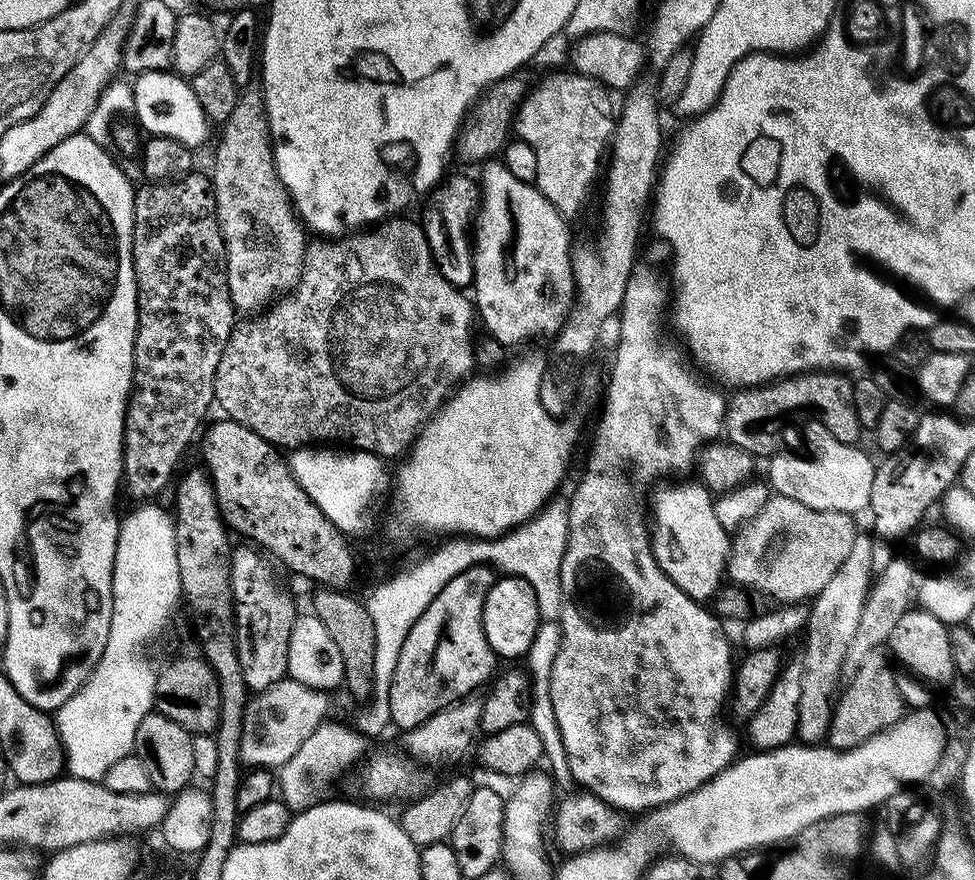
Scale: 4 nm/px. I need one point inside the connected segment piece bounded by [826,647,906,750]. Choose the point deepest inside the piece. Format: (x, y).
(871, 701)

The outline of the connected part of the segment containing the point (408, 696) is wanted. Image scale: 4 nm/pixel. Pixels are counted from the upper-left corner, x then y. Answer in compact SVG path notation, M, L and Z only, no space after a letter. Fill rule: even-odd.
M486 564L462 570L438 590L430 606L410 626L390 682L388 701L395 727L407 730L418 726L438 710L473 695L475 688L483 689L493 679L498 657L486 642L482 610L488 588L497 579L497 573Z

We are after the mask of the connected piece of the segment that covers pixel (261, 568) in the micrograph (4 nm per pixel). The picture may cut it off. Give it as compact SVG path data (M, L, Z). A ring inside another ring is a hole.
M236 546L231 549L231 583L238 663L249 693L259 694L288 676L288 647L298 611L291 596L276 581L271 566L259 556L261 553L255 547L252 548Z

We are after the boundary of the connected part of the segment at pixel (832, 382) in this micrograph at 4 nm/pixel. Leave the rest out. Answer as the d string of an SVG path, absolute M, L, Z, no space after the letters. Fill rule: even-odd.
M821 370L818 372L799 372L797 376L785 376L779 380L773 380L771 384L762 384L747 390L740 390L735 393L736 396L727 401L724 409L724 427L723 435L727 443L738 446L742 450L751 452L753 457L771 458L781 451L780 431L784 428L784 423L791 416L802 416L809 420L817 420L826 426L830 434L842 443L857 443L862 435L862 429L858 422L858 414L854 410L854 390L852 389L852 380L849 379L843 371L840 370Z

